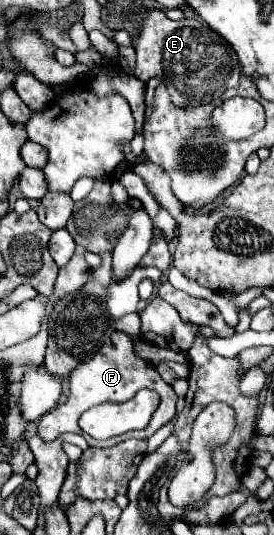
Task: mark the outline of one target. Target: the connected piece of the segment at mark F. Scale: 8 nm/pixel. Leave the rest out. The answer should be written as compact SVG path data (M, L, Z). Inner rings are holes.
M120 331L113 332L109 344L103 344L99 352L95 352L89 360L81 362L73 374L69 376L71 380L71 392L67 402L55 406L51 412L47 412L41 422L39 422L39 436L45 442L57 440L61 434L75 432L81 434L79 428L79 416L89 410L91 406L105 404L105 402L123 402L133 398L141 388L151 388L155 390L161 400L173 400L173 388L159 376L155 366L147 360L141 360L133 354L133 342L131 338Z

